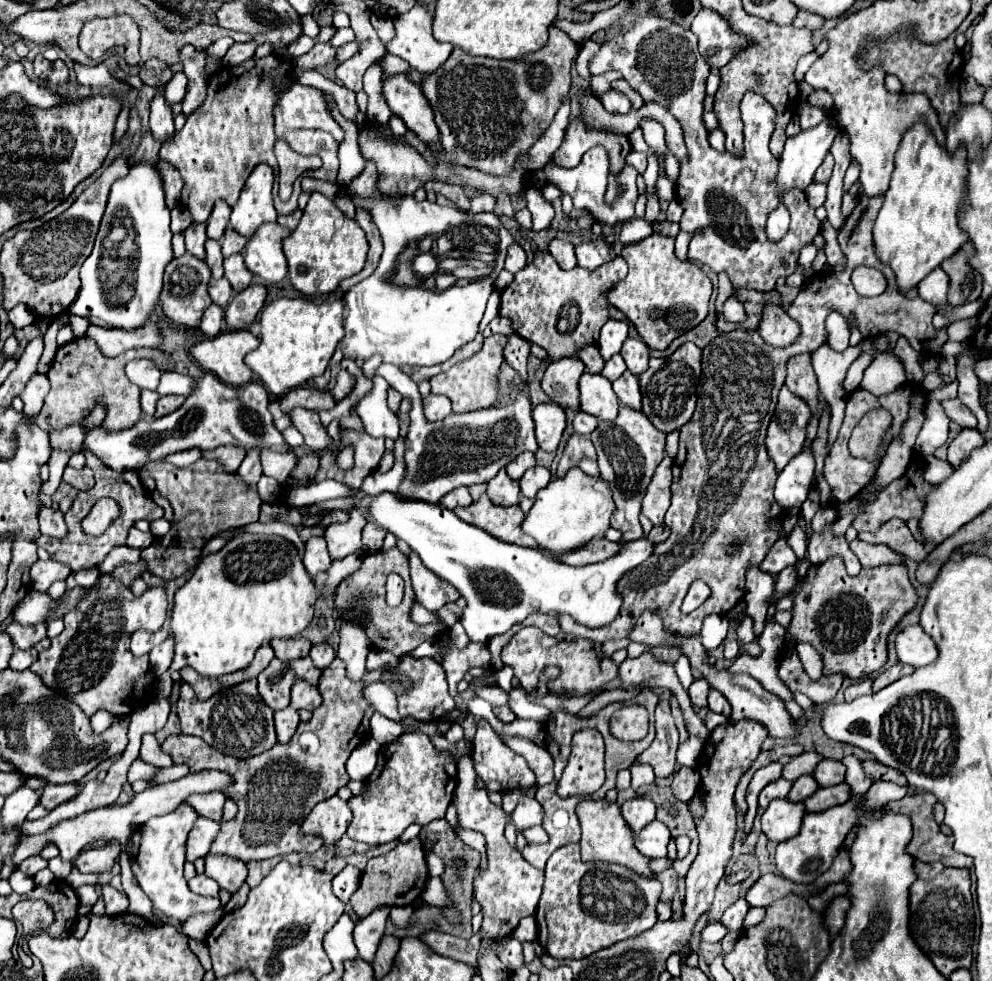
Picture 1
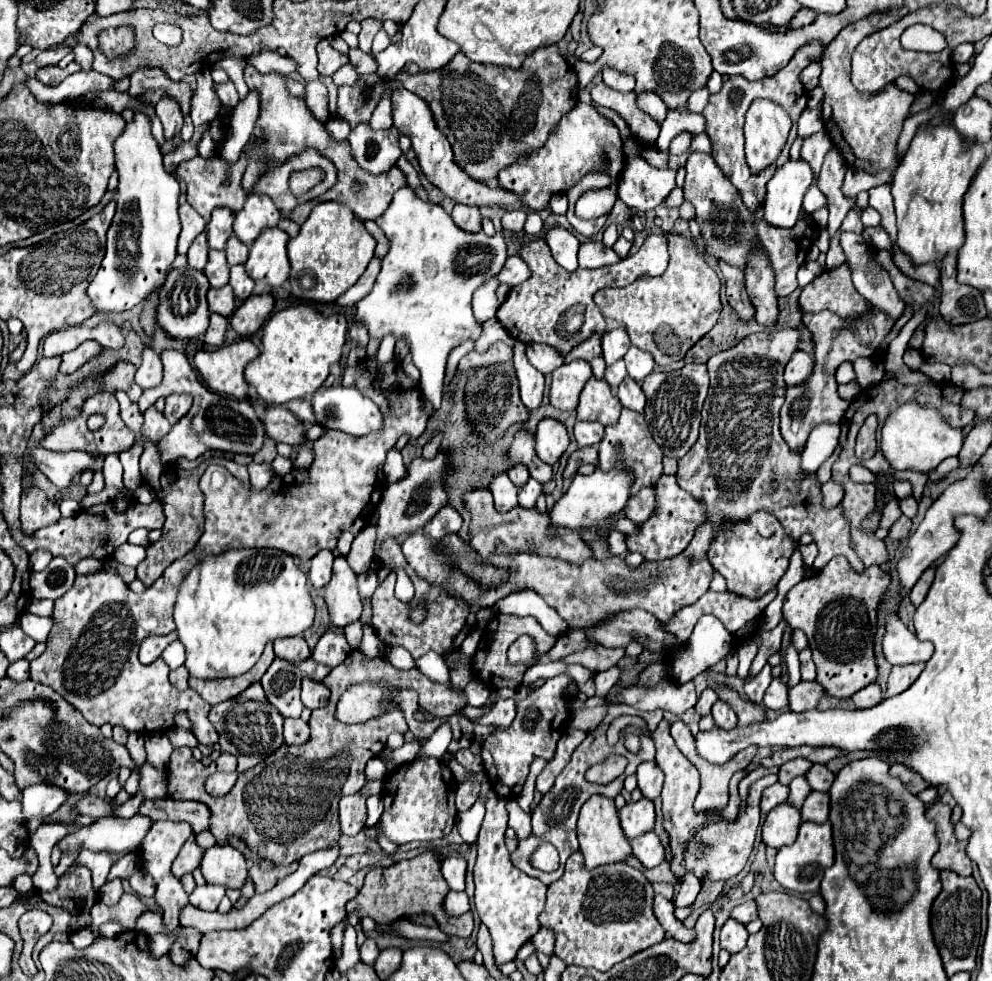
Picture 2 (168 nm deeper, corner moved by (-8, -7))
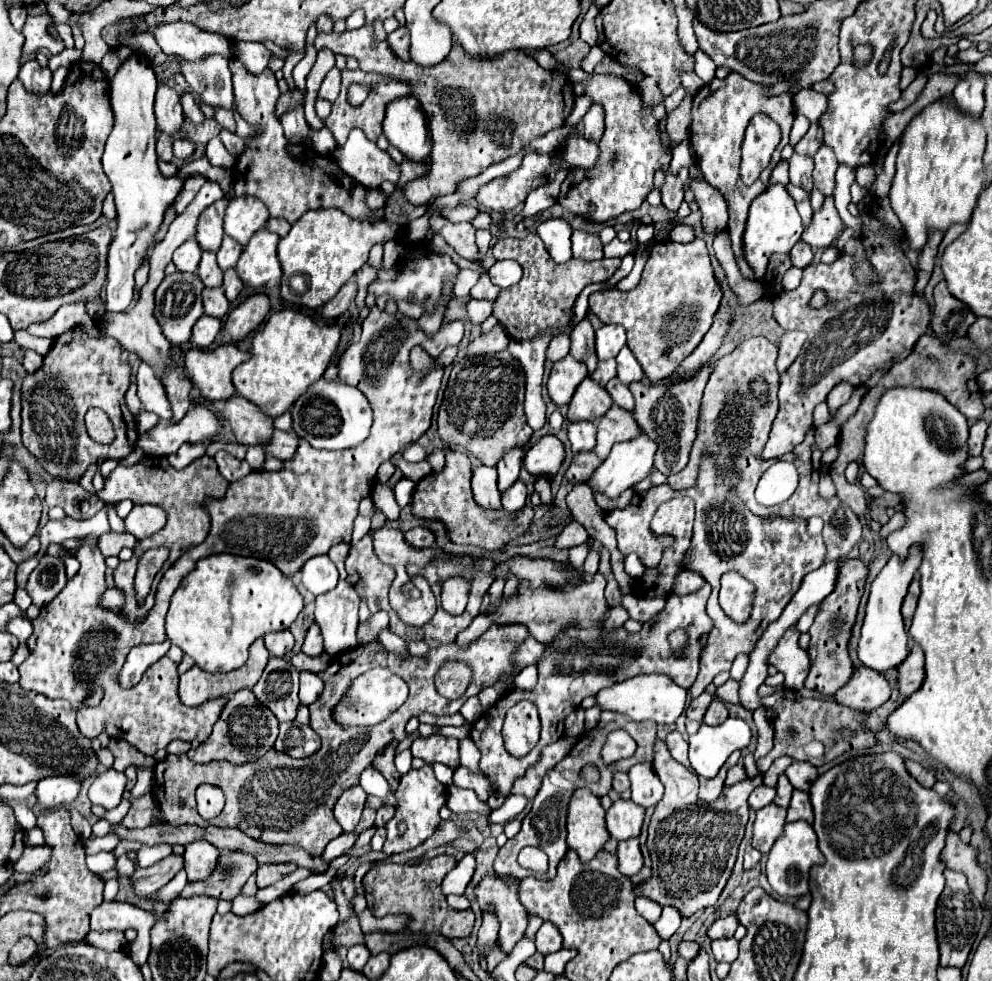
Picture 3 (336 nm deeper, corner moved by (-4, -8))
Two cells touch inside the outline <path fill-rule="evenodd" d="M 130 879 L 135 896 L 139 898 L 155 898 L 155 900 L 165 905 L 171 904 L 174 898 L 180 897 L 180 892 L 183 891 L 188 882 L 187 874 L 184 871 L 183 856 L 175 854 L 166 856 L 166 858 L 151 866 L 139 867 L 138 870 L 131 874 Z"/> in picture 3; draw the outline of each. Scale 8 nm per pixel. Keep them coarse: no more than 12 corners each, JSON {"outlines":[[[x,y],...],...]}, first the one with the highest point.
{"outlines":[[[171,854],[139,867],[130,881],[135,896],[156,892],[184,869],[183,856]],[[184,869],[177,872],[155,895],[155,900],[171,904],[188,882]]]}

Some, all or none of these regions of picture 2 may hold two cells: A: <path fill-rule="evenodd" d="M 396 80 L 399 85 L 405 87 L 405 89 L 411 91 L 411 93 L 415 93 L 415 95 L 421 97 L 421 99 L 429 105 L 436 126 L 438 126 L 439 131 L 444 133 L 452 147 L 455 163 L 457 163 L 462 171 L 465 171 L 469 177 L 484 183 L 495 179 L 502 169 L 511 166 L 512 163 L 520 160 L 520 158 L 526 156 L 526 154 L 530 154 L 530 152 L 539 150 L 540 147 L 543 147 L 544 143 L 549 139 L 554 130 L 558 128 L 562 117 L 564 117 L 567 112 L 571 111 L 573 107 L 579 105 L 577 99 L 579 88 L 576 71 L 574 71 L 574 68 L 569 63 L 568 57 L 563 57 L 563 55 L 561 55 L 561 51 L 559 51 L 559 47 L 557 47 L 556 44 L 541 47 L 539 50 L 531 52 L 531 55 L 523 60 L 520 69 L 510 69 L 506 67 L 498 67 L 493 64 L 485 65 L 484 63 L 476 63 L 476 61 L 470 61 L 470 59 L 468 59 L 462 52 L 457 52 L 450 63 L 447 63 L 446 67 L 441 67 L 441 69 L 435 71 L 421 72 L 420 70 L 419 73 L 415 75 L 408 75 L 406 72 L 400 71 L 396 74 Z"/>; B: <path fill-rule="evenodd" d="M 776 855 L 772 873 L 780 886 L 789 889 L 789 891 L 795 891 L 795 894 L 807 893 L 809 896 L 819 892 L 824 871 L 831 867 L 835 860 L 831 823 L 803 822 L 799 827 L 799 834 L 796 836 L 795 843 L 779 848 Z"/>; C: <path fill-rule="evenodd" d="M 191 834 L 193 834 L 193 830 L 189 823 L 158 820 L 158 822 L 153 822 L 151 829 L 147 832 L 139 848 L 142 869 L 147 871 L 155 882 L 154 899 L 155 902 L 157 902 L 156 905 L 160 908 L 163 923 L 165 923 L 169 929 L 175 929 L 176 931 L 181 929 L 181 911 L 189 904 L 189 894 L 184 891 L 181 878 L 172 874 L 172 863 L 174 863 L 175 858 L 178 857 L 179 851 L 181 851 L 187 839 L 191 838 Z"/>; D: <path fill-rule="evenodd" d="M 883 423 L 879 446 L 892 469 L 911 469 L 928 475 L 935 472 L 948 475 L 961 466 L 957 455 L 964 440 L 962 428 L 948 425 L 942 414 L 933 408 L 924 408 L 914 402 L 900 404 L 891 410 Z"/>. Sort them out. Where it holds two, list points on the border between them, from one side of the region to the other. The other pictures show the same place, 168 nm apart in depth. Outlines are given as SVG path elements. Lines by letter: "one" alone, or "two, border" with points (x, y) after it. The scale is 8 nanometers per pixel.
A: one
B: one
C: one
D: two, border (956, 456), (947, 456), (927, 473)

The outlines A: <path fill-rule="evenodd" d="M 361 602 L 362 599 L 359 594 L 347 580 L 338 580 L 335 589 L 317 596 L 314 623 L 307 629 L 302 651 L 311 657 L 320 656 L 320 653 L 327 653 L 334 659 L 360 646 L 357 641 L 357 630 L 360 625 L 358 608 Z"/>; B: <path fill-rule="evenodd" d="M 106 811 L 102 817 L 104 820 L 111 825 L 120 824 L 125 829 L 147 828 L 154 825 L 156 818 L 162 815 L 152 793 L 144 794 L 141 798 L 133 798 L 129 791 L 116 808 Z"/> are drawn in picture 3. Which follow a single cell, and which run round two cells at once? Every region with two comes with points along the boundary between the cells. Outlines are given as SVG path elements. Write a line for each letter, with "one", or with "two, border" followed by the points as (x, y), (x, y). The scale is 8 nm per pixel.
A: two, border (314, 623), (319, 628), (322, 650), (324, 652)
B: two, border (124, 796), (129, 806), (120, 823)

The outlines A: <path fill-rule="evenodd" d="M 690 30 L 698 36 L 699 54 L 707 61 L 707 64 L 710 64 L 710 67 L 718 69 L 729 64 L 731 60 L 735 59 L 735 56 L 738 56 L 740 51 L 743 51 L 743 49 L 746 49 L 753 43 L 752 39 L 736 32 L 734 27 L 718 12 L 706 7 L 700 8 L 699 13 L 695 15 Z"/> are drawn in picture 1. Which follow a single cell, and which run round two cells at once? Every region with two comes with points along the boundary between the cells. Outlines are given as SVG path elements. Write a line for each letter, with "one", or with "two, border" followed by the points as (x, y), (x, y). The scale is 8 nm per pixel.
A: one

